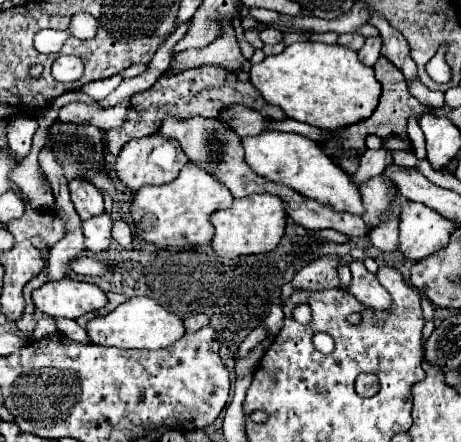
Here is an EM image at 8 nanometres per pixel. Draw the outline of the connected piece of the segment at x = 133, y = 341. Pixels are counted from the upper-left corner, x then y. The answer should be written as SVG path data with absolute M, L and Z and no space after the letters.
M132 297L118 305L112 313L94 317L86 325L90 343L104 347L124 347L124 349L162 349L170 347L184 335L184 323L174 313L166 311L162 305L148 297Z

